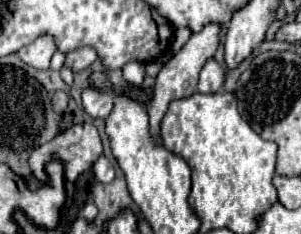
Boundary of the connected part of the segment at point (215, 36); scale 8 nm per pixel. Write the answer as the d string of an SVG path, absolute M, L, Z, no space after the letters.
M211 23L211 25L207 25L203 31L193 33L191 39L187 41L187 45L185 45L179 53L175 53L175 55L163 65L163 69L159 71L159 75L157 75L157 79L155 79L155 87L153 87L153 97L151 97L151 103L149 103L149 111L147 111L147 113L149 113L149 133L151 133L151 137L153 137L155 141L161 139L161 119L163 119L163 115L165 115L169 103L175 101L175 99L185 99L185 97L197 93L199 71L201 71L201 67L205 65L205 61L211 59L213 53L217 51L217 45L219 45L219 29L221 29L221 25Z

